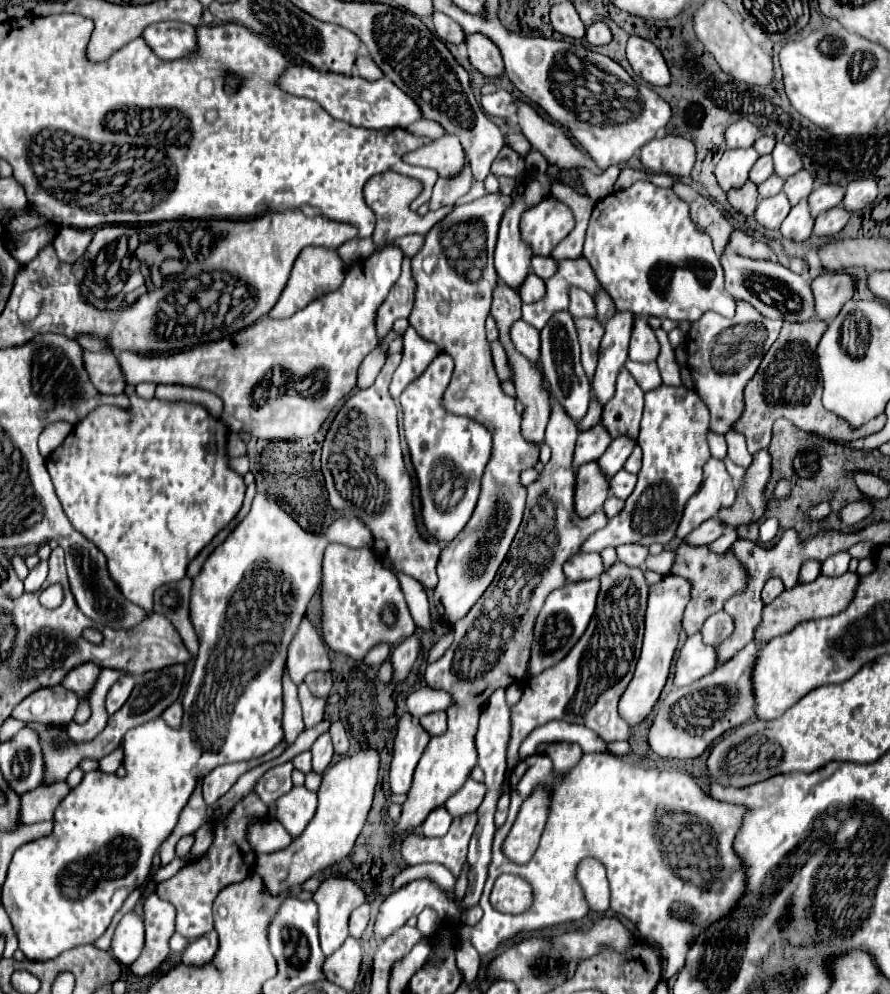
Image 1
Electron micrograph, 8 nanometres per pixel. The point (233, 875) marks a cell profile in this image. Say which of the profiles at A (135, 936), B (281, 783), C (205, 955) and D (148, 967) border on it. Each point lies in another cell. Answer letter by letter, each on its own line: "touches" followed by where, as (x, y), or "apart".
A: apart
B: touches (261, 798)
C: touches (202, 936)
D: touches (172, 904)

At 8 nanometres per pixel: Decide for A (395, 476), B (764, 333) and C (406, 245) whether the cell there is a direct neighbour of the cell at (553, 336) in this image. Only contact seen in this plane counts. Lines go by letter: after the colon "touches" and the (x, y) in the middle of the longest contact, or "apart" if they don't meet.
A: apart
B: apart
C: apart

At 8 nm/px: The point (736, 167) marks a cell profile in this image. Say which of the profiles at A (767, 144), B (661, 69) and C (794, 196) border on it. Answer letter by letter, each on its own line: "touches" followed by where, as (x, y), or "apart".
A: touches (756, 150)
B: apart
C: apart

